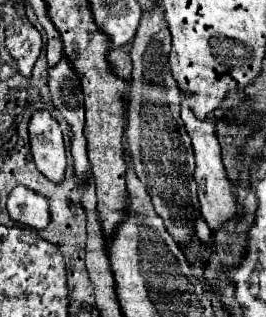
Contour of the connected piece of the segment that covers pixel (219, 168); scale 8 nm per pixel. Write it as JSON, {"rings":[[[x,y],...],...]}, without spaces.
{"rings":[[[183,94],[183,100],[181,100],[181,120],[185,122],[185,128],[187,128],[187,134],[191,136],[191,142],[193,142],[193,154],[195,154],[195,162],[197,162],[197,168],[195,168],[195,182],[199,184],[197,186],[197,196],[199,196],[199,206],[201,206],[201,214],[203,218],[207,220],[209,228],[211,230],[217,230],[223,222],[231,220],[235,216],[235,196],[233,196],[233,188],[231,188],[231,182],[229,178],[225,176],[225,170],[223,170],[223,162],[221,162],[221,148],[219,148],[219,140],[217,140],[217,134],[215,134],[215,126],[217,126],[217,116],[215,114],[209,114],[207,118],[199,120],[193,112],[193,108],[189,106],[189,100],[191,96],[189,94]]]}

